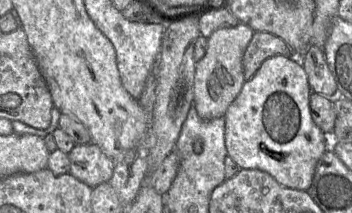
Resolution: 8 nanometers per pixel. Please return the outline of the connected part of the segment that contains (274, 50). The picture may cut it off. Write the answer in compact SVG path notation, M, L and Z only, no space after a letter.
M254 32L243 54L243 73L245 81L251 79L261 64L275 55L296 57L287 43L268 32Z

